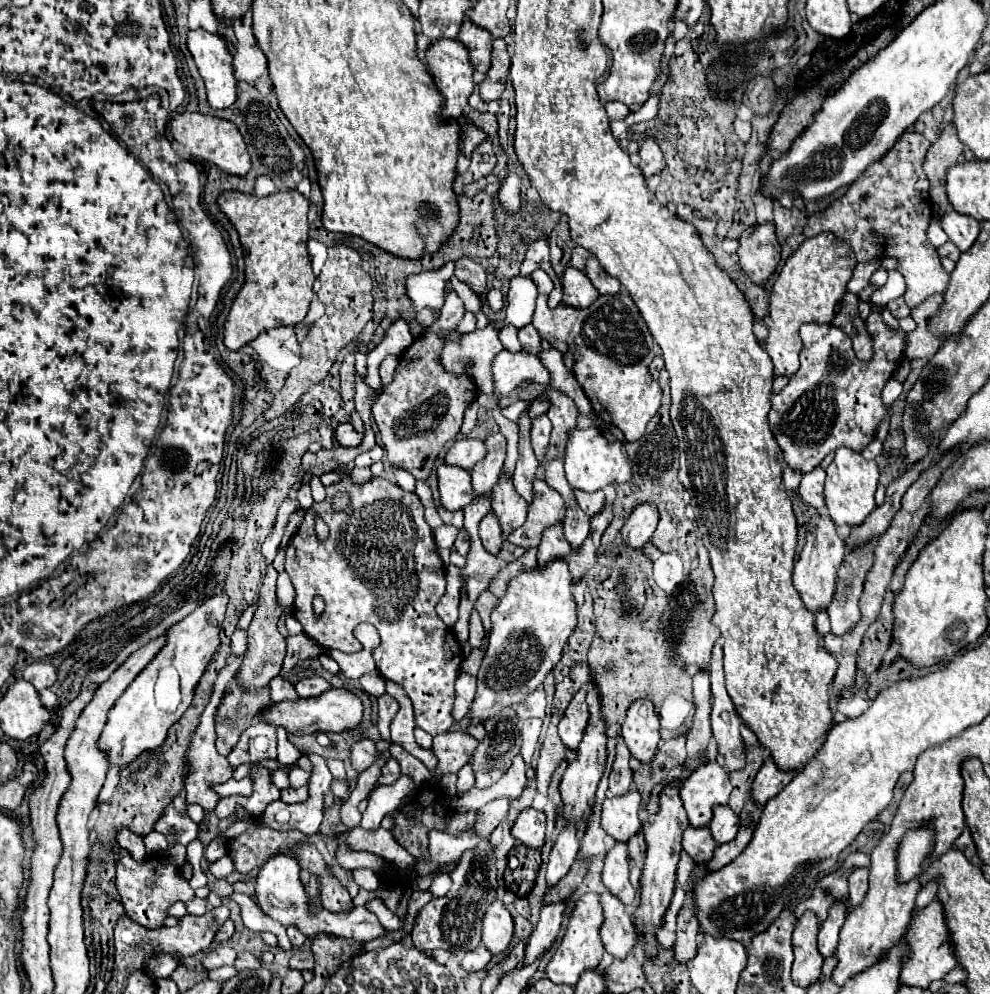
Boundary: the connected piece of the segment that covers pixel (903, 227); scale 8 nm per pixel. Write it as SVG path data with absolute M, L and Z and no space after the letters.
M904 132L902 138L878 162L870 164L866 172L848 188L848 192L834 200L826 210L808 216L804 236L816 232L832 232L838 240L846 240L854 250L858 262L876 258L896 258L898 272L906 278L904 300L910 308L918 306L932 294L946 292L950 274L942 268L936 246L926 238L930 226L932 204L928 196L928 180L922 170L924 156L930 142L918 132Z

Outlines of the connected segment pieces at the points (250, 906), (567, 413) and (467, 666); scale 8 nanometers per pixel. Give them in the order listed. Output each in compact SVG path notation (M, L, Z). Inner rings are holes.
M232 894L232 898L240 904L240 916L242 916L242 922L244 922L244 926L248 930L252 930L252 932L268 930L268 932L272 932L278 938L282 950L290 950L292 948L292 944L288 940L288 934L286 934L286 928L282 924L278 924L276 920L270 920L270 916L262 914L250 896Z
M548 388L546 394L552 402L548 410L548 418L552 422L552 440L542 464L562 458L562 448L566 446L566 432L576 426L576 416L578 416L578 408L572 398L568 398L562 392L554 392L554 388Z
M484 646L478 648L478 650L472 650L466 660L462 662L462 672L470 674L470 676L476 676L478 668L480 668L480 662L482 662L482 656L484 656Z

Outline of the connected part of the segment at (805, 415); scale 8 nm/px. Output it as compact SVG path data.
M872 312L866 320L866 330L874 342L874 356L870 362L862 362L856 358L852 350L852 342L848 334L840 332L840 328L832 324L802 324L798 334L804 342L804 348L800 352L800 370L790 376L788 384L772 396L772 408L768 412L768 424L770 430L782 448L784 454L784 464L800 474L806 474L820 466L820 462L826 458L826 454L834 452L836 448L850 448L854 452L862 452L872 438L876 436L876 426L886 414L886 406L880 398L880 392L886 384L886 380L892 376L896 366L900 364L904 356L904 332L892 332L884 322L878 312Z

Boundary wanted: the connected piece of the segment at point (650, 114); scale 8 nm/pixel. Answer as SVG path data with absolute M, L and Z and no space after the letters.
M656 94L656 96L650 96L648 102L642 104L636 112L630 112L630 114L624 118L624 122L626 122L628 126L632 126L632 124L638 124L638 122L652 120L652 118L656 116L656 110L658 110L658 94Z

